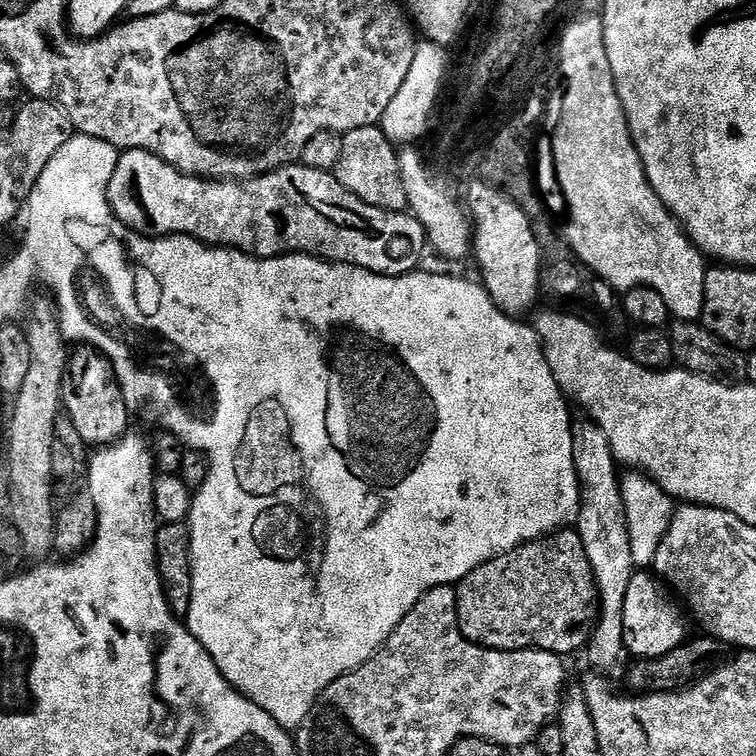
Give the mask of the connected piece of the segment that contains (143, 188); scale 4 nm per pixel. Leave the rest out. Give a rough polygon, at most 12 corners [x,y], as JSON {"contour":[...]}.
{"contour":[[120,152],[108,204],[141,236],[302,252],[383,276],[424,228],[302,163],[251,180]]}

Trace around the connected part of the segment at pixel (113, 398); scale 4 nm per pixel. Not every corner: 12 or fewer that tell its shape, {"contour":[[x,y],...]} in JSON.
{"contour":[[69,355],[62,408],[88,446],[130,430],[107,359]]}

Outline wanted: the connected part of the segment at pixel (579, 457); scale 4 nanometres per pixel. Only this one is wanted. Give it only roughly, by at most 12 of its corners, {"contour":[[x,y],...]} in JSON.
{"contour":[[572,421],[574,521],[598,593],[586,653],[625,655],[622,610],[634,571],[621,477],[606,434]]}

